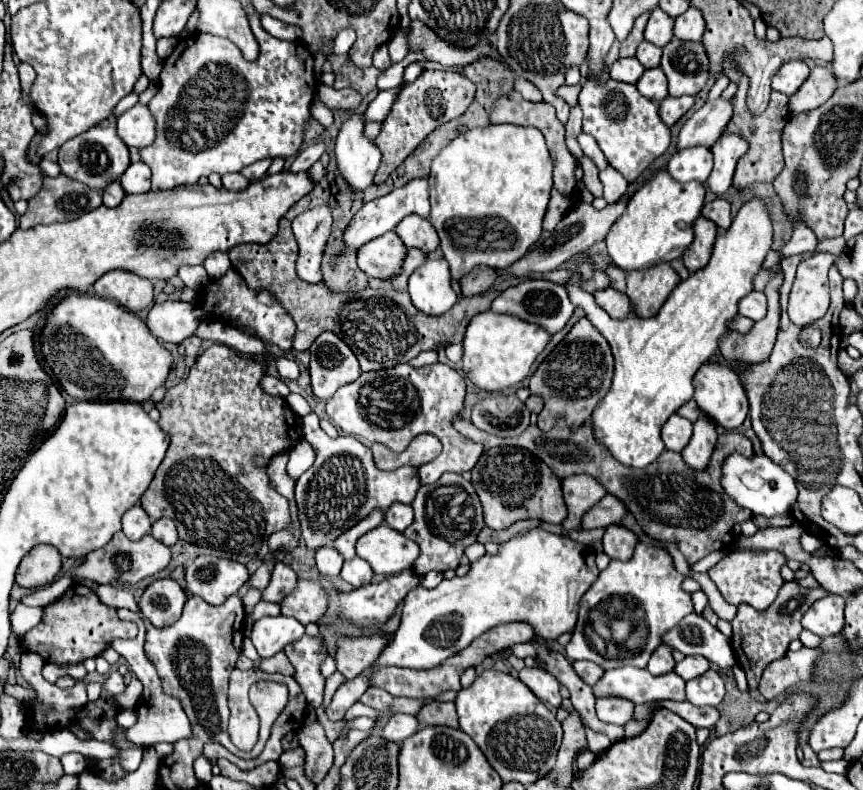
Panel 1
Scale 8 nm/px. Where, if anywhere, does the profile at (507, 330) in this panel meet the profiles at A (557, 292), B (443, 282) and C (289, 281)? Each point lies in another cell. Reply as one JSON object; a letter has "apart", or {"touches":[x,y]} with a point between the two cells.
{"A":{"touches":[522,319]},"B":"apart","C":{"touches":[470,320]}}

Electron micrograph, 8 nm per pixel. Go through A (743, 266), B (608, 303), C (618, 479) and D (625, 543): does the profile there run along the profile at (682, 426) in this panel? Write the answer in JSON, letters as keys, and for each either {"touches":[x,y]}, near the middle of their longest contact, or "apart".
{"A":{"touches":[661,429]},"B":"apart","C":{"touches":[673,450]},"D":"apart"}

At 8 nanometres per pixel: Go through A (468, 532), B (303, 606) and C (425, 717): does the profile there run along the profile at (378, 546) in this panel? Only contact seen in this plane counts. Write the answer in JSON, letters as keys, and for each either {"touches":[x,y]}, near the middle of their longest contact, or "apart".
{"A":{"touches":[418,547]},"B":"apart","C":"apart"}

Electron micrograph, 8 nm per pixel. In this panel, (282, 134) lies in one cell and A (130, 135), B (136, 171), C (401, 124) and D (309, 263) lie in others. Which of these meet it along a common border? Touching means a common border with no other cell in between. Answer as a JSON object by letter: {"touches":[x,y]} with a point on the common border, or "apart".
{"A":{"touches":[154,127]},"B":{"touches":[150,171]},"C":"apart","D":"apart"}

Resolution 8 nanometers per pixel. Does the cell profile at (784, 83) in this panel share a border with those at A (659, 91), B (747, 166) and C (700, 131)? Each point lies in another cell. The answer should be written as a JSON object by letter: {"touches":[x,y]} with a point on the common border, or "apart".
{"A":"apart","B":{"touches":[781,92]},"C":"apart"}

